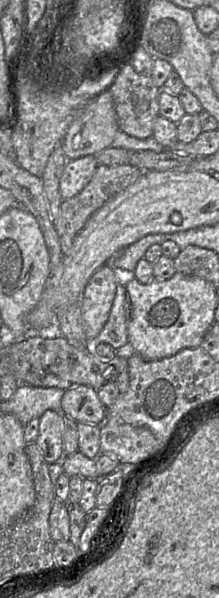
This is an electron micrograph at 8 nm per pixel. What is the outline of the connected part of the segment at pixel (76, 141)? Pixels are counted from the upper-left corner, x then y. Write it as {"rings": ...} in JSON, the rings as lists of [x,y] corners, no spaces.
{"rings":[[[106,90],[79,112],[62,141],[62,148],[69,159],[96,155],[111,146],[118,131],[113,97]]]}

